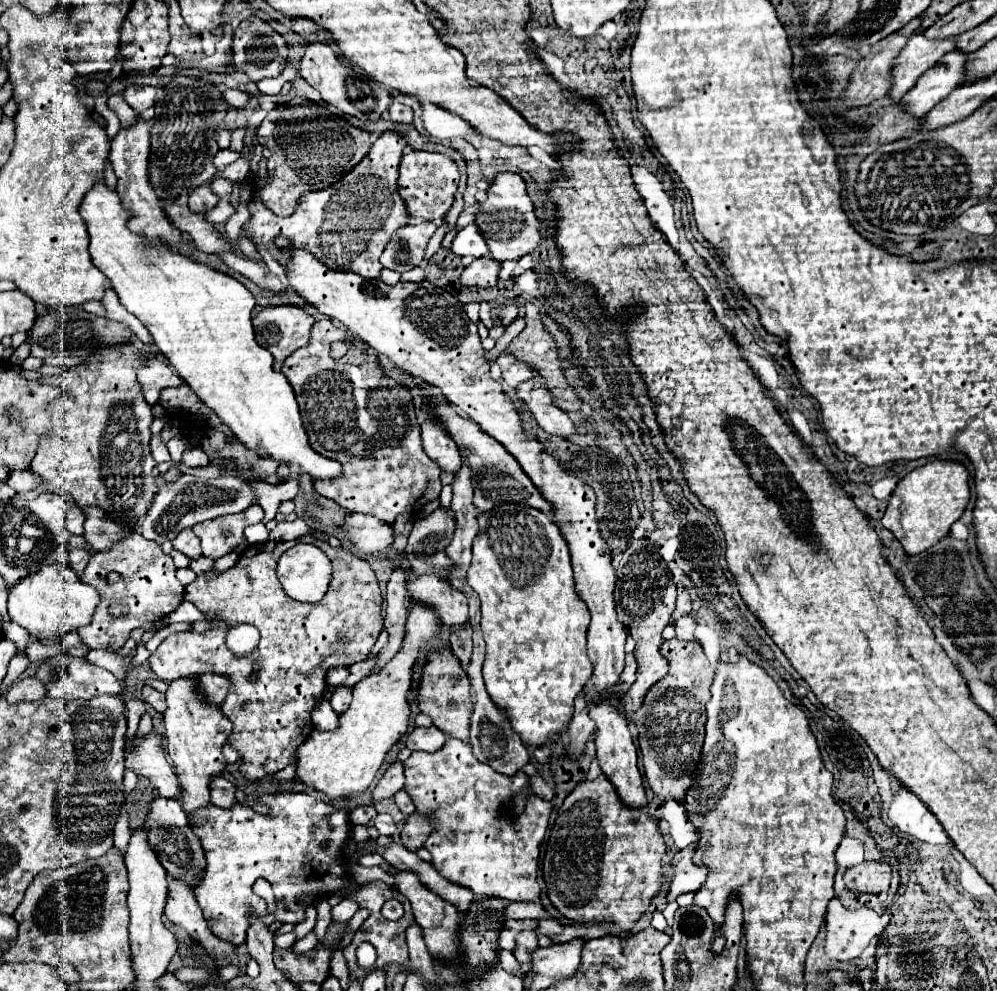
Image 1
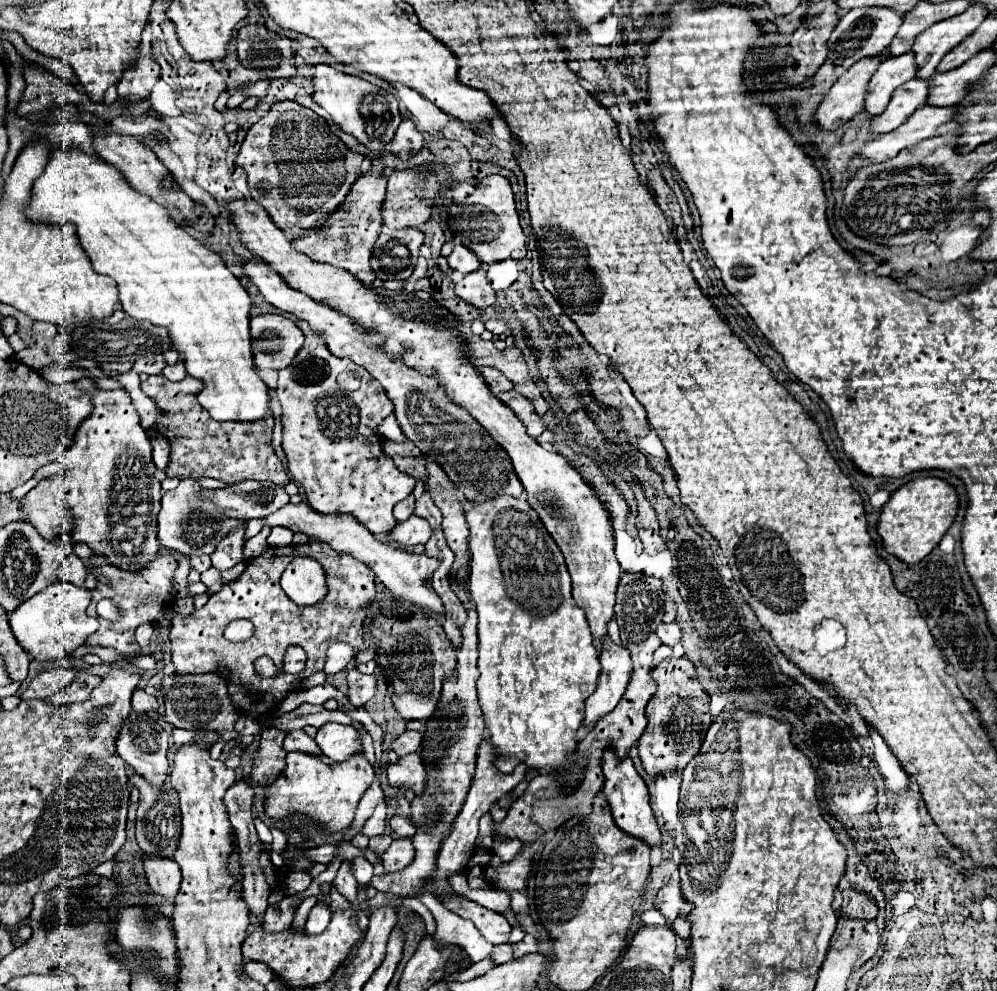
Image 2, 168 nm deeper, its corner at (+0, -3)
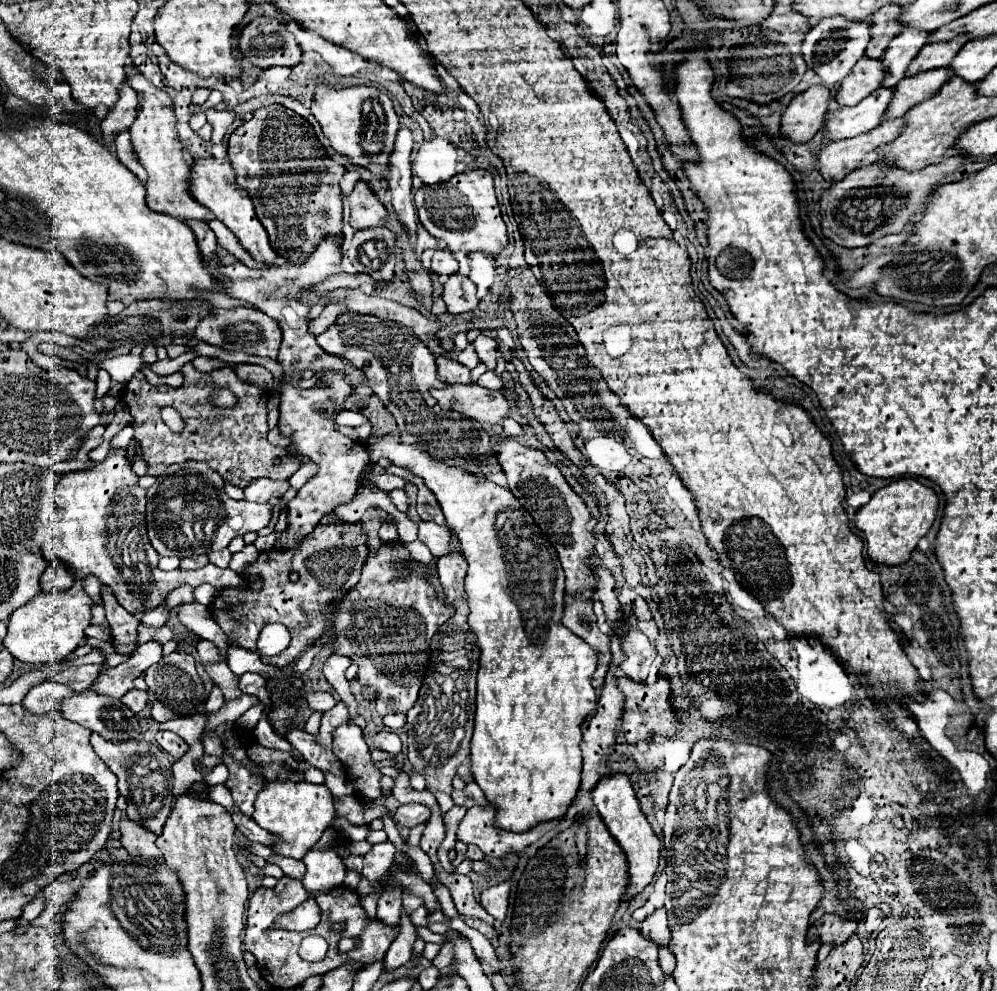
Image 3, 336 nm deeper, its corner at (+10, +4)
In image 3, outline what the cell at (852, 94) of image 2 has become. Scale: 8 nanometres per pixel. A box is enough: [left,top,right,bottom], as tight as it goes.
[781,86,831,144]

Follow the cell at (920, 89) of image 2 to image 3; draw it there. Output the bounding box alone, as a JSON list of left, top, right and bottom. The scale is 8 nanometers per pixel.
[823,88,891,140]

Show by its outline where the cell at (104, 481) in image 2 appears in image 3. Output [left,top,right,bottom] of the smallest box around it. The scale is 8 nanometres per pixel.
[41,450,247,614]

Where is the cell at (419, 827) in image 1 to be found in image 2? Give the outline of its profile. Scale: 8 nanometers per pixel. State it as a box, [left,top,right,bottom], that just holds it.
[383,837,415,871]

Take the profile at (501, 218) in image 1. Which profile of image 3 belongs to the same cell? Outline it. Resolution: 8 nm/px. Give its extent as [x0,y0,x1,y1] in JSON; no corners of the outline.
[415,170,507,254]

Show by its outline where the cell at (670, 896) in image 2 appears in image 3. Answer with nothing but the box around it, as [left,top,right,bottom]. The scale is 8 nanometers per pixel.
[641,908,671,946]

